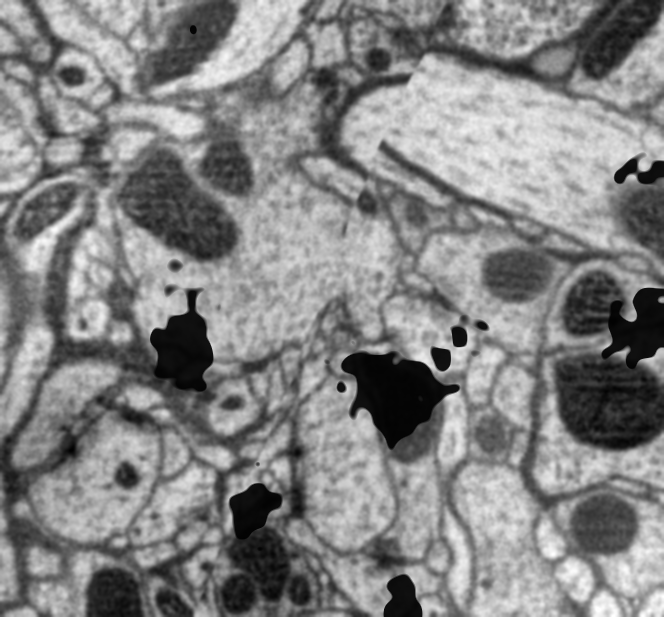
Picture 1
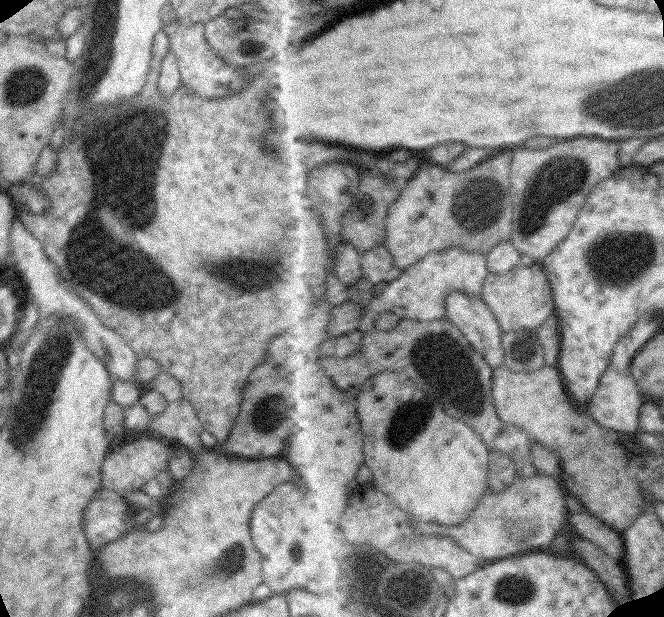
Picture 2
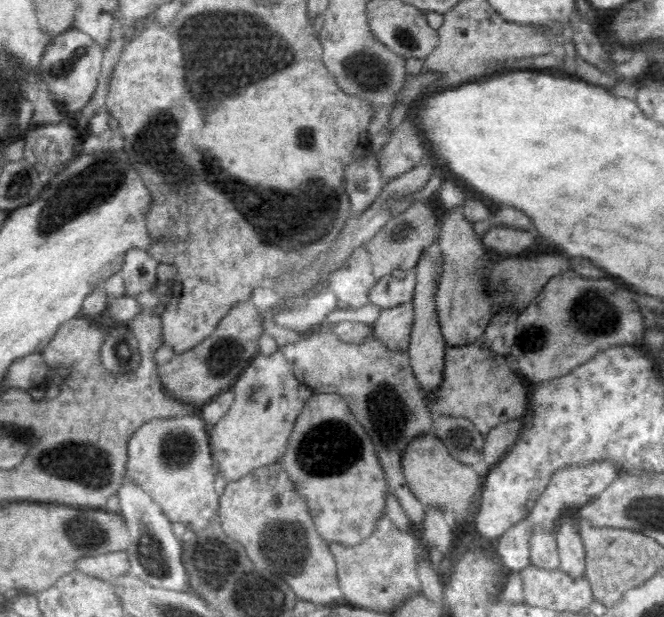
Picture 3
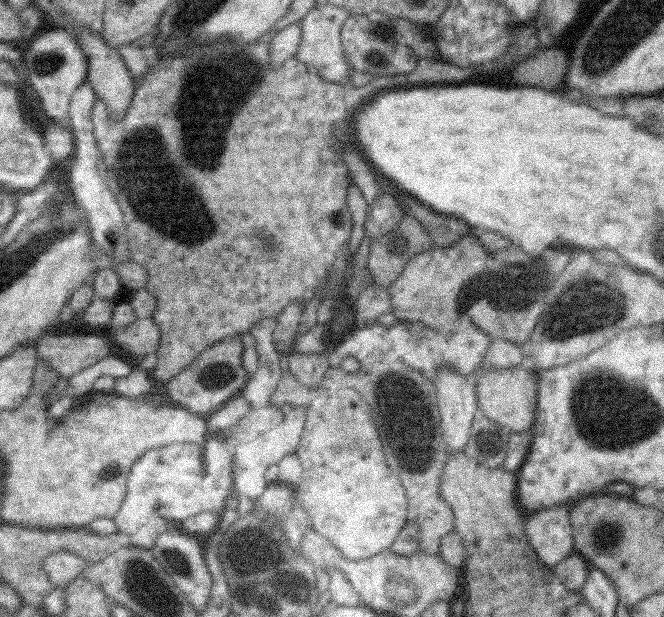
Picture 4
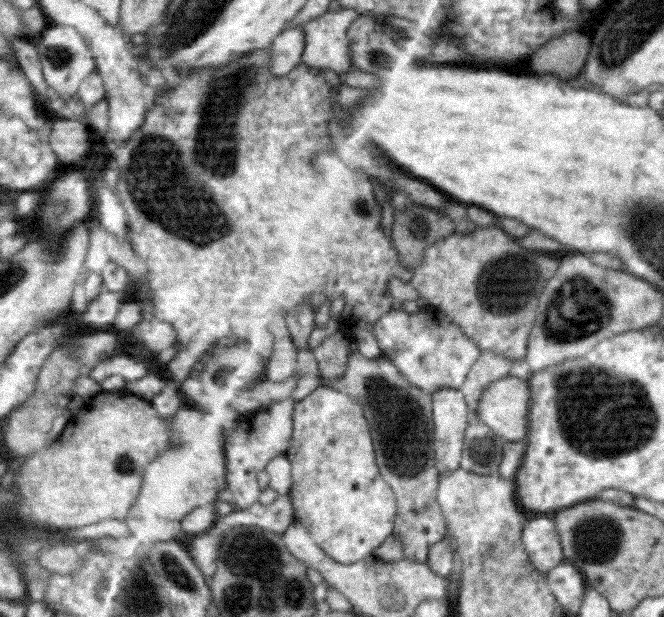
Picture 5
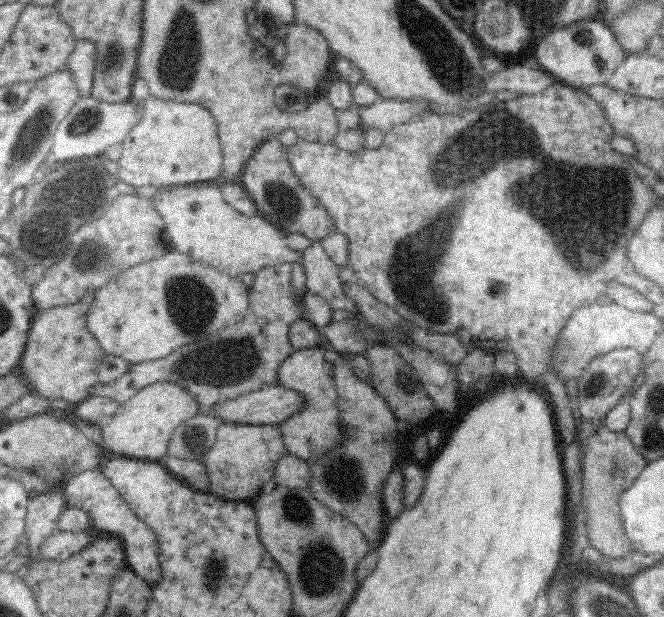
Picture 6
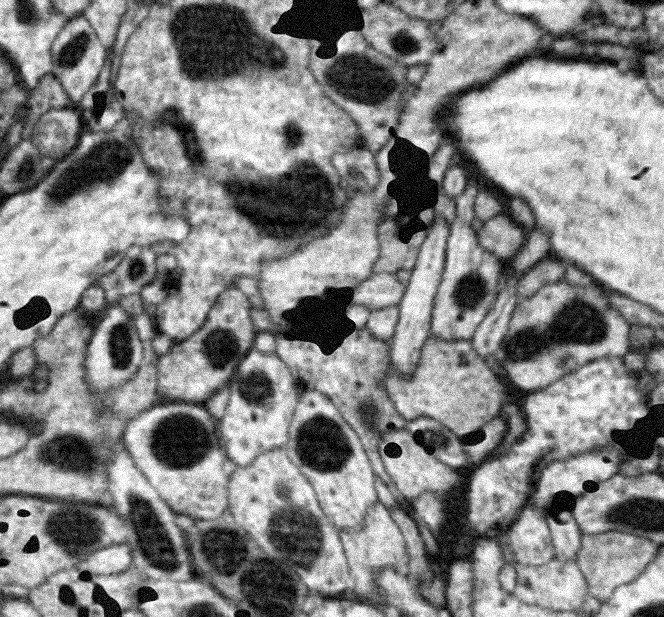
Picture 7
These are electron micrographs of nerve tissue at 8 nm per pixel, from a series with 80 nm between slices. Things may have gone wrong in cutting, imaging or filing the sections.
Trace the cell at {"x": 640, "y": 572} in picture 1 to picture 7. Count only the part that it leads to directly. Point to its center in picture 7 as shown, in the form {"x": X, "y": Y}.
{"x": 612, "y": 559}

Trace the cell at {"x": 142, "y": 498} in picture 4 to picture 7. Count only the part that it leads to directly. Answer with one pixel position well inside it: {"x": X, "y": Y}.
{"x": 176, "y": 446}

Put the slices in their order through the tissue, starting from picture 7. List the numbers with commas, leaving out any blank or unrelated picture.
7, 3, 6, 2, 4, 5, 1

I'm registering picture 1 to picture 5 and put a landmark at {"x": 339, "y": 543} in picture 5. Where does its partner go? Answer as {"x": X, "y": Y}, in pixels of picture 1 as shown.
{"x": 338, "y": 536}

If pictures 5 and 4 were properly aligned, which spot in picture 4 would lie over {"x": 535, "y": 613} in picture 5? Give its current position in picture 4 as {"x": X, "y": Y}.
{"x": 545, "y": 610}

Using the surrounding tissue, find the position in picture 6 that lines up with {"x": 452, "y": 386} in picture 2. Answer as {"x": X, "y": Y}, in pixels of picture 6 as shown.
{"x": 197, "y": 359}

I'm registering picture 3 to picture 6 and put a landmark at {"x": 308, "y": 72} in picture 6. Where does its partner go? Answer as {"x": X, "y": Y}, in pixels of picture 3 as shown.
{"x": 96, "y": 338}

